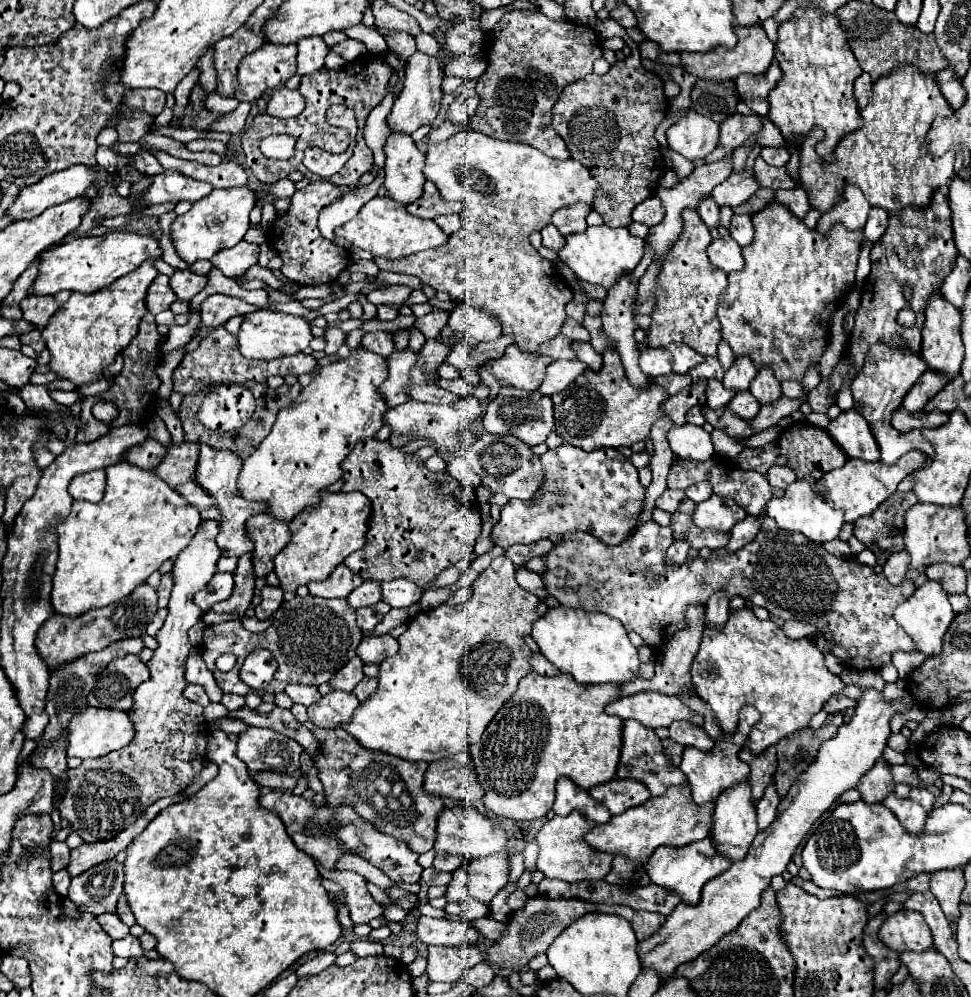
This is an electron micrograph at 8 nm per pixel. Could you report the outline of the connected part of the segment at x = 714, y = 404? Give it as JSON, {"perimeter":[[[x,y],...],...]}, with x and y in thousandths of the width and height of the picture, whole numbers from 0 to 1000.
{"perimeter":[[[733,378],[733,380],[729,382],[729,394],[727,394],[729,402],[727,402],[727,404],[729,404],[733,410],[739,410],[739,408],[750,406],[756,396],[758,396],[758,392],[756,392],[756,390],[748,390],[742,380],[735,380],[735,378]]]}

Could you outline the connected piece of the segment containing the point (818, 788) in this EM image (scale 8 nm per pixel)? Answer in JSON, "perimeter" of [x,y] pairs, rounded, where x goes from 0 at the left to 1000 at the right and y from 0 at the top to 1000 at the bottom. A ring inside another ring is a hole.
{"perimeter":[[[890,691],[890,699],[886,701],[877,723],[873,727],[867,727],[857,741],[844,747],[838,765],[818,783],[818,787],[801,807],[799,821],[791,831],[779,838],[768,860],[754,866],[752,872],[742,876],[737,882],[729,884],[729,888],[725,888],[723,892],[719,908],[700,906],[671,940],[657,946],[655,954],[661,974],[671,972],[680,978],[680,984],[688,982],[690,978],[694,978],[694,972],[698,968],[715,964],[721,956],[729,954],[735,946],[742,944],[742,940],[756,934],[762,924],[783,908],[783,896],[793,888],[793,882],[797,878],[805,878],[809,874],[812,864],[834,834],[836,825],[849,813],[853,813],[853,809],[869,793],[880,791],[890,775],[894,775],[908,759],[912,741],[917,739],[917,721],[925,713],[933,713],[933,709],[910,703],[906,693]]]}

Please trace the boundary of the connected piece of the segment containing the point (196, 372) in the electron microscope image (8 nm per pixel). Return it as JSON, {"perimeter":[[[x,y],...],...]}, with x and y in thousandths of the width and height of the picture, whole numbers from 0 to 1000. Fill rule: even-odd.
{"perimeter":[[[222,328],[216,332],[214,338],[210,338],[206,342],[206,348],[192,354],[192,358],[187,360],[187,364],[179,370],[179,392],[187,394],[187,396],[200,396],[204,392],[210,392],[216,386],[227,386],[227,382],[241,382],[241,384],[255,384],[255,382],[266,382],[272,384],[276,376],[284,376],[284,374],[292,374],[295,370],[301,372],[303,376],[311,376],[311,374],[321,374],[325,368],[323,358],[317,358],[313,354],[303,358],[303,368],[301,368],[301,358],[288,360],[288,362],[255,362],[253,358],[247,358],[247,352],[243,350],[243,340],[241,336],[237,336],[231,328]]]}

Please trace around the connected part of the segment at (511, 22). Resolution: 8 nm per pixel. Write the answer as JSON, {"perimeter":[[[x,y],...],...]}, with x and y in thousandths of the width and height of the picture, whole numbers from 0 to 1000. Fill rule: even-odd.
{"perimeter":[[[533,9],[519,13],[509,29],[509,43],[503,51],[505,65],[490,85],[494,105],[482,125],[509,139],[542,143],[564,157],[585,159],[583,143],[566,125],[566,111],[581,87],[610,73],[610,63],[620,57],[614,33],[587,21],[568,21],[556,11]]]}

